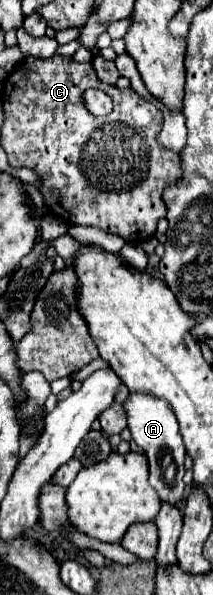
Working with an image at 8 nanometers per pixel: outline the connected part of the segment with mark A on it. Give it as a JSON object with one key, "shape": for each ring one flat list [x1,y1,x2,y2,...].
{"shape":[[129,393,123,409,127,413,127,427,133,435,133,441,145,451,145,455,149,459,149,471,151,471,149,483,159,493,161,501,177,505,181,501,183,489,185,489,185,483,183,483,185,445,183,445,183,439,179,433,179,423,175,419,171,403,159,399,151,393]]}

